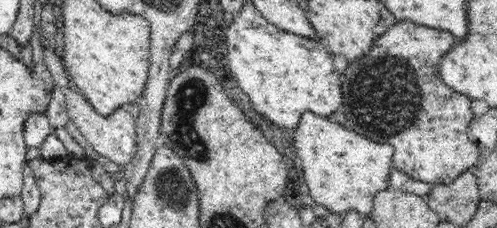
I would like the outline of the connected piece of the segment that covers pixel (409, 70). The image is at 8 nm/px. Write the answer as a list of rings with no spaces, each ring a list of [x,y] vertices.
[[[396,21],[384,34],[377,36],[365,55],[350,60],[347,70],[340,77],[341,93],[344,93],[344,111],[348,129],[364,135],[376,143],[388,143],[396,147],[396,153],[412,153],[416,149],[418,159],[392,159],[396,170],[406,172],[414,179],[431,184],[448,184],[466,170],[480,163],[480,150],[468,138],[468,125],[472,121],[472,109],[467,95],[455,92],[437,77],[437,64],[441,56],[456,45],[458,39],[447,31],[434,30],[410,21]]]

